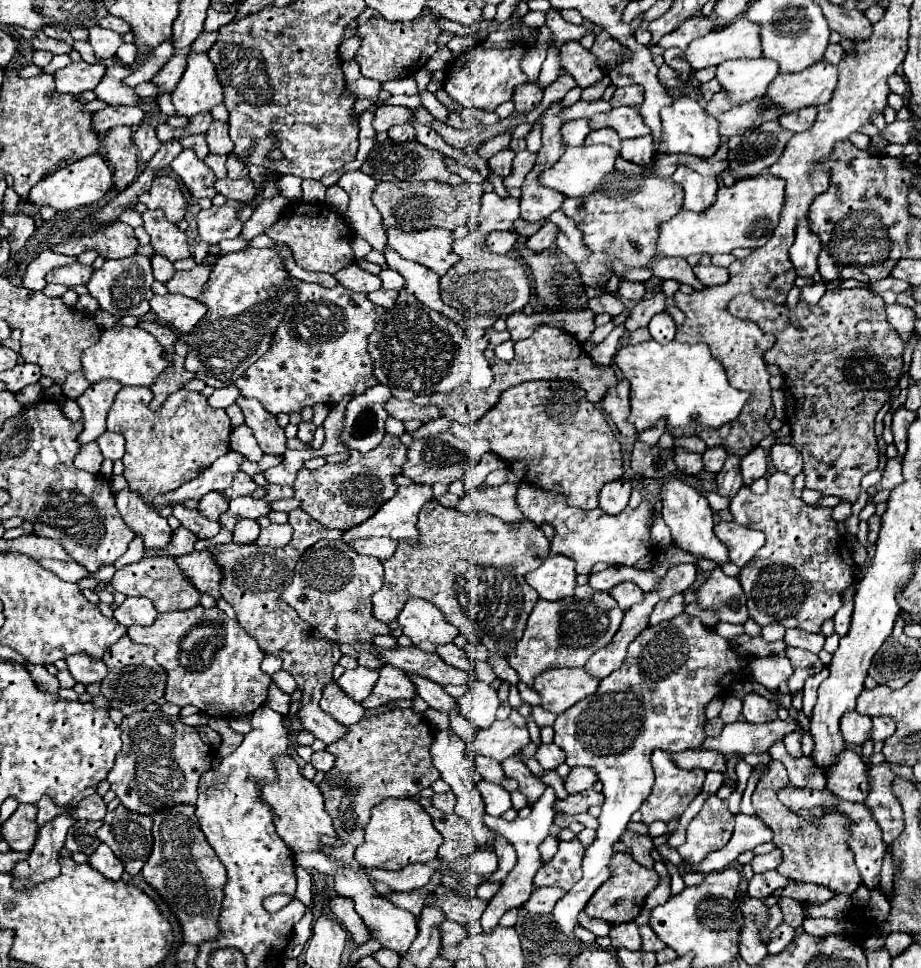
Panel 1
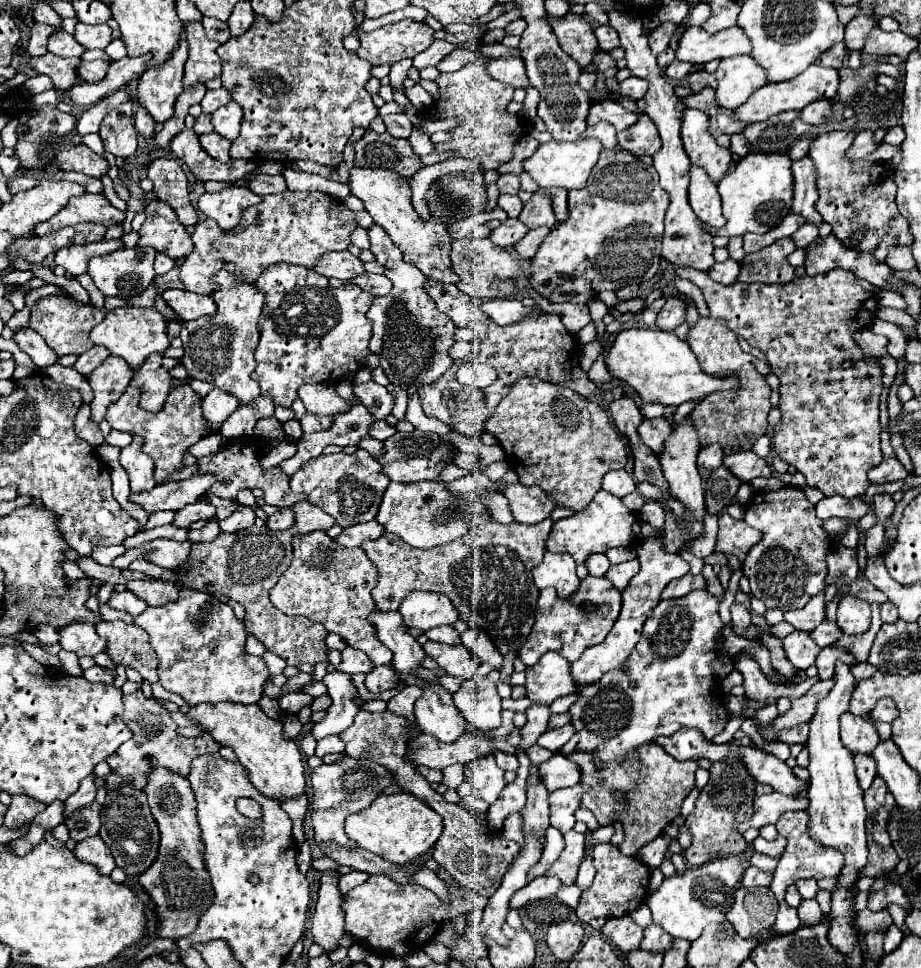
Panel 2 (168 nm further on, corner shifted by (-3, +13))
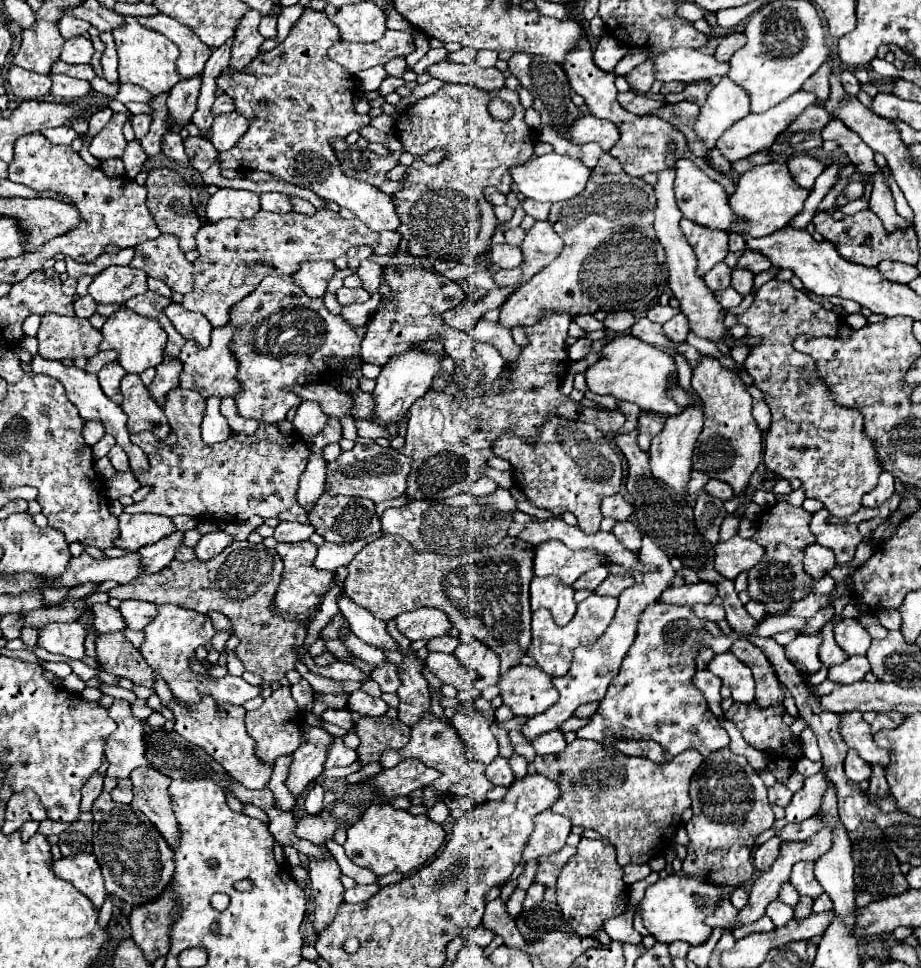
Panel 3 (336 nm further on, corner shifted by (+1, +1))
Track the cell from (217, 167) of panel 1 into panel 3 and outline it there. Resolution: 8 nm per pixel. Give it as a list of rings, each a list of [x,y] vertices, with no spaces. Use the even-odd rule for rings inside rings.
[[[188,136],[184,140],[184,148],[186,148],[186,156],[188,156],[192,168],[198,172],[206,172],[216,162],[218,152],[206,138]]]

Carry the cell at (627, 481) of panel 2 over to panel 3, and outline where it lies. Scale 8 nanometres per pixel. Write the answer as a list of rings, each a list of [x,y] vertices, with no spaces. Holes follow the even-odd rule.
[[[616,494],[616,496],[606,496],[604,502],[602,502],[602,516],[608,516],[608,518],[614,518],[616,522],[624,522],[632,516],[634,512],[634,506],[630,502],[626,502],[622,498],[622,494]]]

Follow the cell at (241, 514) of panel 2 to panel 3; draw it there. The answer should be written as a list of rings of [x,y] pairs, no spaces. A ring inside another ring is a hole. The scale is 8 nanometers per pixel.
[[[216,530],[212,534],[206,534],[198,540],[198,544],[194,546],[194,552],[196,552],[196,558],[198,560],[210,560],[214,558],[216,554],[220,554],[228,544],[232,542],[232,536],[228,536],[226,532],[222,530]]]

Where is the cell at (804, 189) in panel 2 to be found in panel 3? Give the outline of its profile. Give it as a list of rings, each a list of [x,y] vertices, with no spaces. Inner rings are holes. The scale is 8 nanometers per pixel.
[[[800,154],[800,156],[792,156],[788,160],[788,168],[790,168],[790,174],[794,176],[794,180],[800,186],[804,186],[806,190],[810,190],[814,186],[814,180],[822,174],[822,170],[826,166],[808,154]]]

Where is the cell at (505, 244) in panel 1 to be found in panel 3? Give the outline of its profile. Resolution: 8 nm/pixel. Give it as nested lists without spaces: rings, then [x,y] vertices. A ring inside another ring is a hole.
[[[494,244],[490,258],[500,268],[518,268],[524,262],[524,256],[522,256],[520,248],[510,246],[510,244]]]

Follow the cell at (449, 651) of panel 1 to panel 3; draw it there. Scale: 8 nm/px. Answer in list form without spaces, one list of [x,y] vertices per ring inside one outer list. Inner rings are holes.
[[[446,634],[446,636],[438,636],[438,638],[432,638],[430,642],[428,642],[428,650],[430,652],[446,652],[446,654],[452,654],[454,650],[456,650],[456,646],[458,646],[458,638],[454,638],[454,636],[450,636],[450,634]]]

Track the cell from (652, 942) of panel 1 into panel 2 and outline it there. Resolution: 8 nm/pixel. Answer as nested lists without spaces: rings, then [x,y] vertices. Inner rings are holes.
[[[650,924],[644,930],[644,940],[642,940],[640,948],[652,950],[652,952],[666,952],[670,946],[672,946],[672,936],[668,936],[668,932],[660,930],[660,926]]]

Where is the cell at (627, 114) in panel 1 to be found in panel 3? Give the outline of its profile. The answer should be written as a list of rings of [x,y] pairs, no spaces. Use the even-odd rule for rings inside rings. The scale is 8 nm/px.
[[[582,116],[568,128],[568,140],[572,144],[598,142],[604,152],[608,152],[618,138],[620,138],[618,128],[612,122],[594,116]]]

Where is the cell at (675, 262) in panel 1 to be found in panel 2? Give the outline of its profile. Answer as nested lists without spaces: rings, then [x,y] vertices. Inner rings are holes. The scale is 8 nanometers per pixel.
[[[676,266],[676,276],[678,278],[688,278],[692,280],[704,294],[706,298],[706,304],[710,308],[710,316],[712,318],[724,318],[728,322],[728,328],[730,330],[736,330],[736,334],[740,334],[742,338],[748,340],[750,346],[754,348],[760,348],[766,356],[768,356],[768,364],[772,368],[772,372],[780,378],[780,412],[782,412],[782,424],[778,424],[774,428],[774,450],[788,462],[792,464],[798,472],[804,474],[808,486],[816,486],[820,488],[826,496],[832,496],[832,494],[840,494],[840,496],[846,496],[846,498],[856,498],[856,496],[864,496],[866,488],[870,486],[870,480],[866,478],[868,470],[878,466],[882,462],[882,450],[880,450],[880,424],[878,424],[878,416],[880,416],[880,394],[882,394],[882,388],[884,388],[884,382],[882,382],[882,366],[880,366],[880,360],[874,358],[874,356],[866,356],[864,350],[856,344],[854,340],[854,334],[862,330],[862,324],[858,322],[856,316],[852,314],[872,314],[868,310],[878,310],[878,298],[864,290],[858,282],[858,278],[854,274],[848,274],[846,270],[832,270],[828,274],[818,274],[818,276],[796,276],[792,282],[788,284],[744,284],[744,282],[734,282],[732,286],[720,286],[720,282],[714,282],[706,272],[702,270],[696,270],[692,266]]]

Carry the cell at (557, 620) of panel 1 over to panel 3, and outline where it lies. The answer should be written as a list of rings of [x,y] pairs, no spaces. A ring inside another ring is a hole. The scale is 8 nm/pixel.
[[[590,594],[586,600],[582,600],[578,604],[576,614],[564,628],[554,624],[554,620],[552,620],[552,616],[550,616],[550,612],[546,608],[540,608],[540,610],[532,612],[532,644],[528,648],[528,656],[532,656],[536,660],[536,664],[546,674],[550,674],[550,676],[564,676],[570,670],[570,664],[572,664],[572,650],[578,644],[592,644],[592,642],[596,642],[596,638],[612,622],[616,606],[618,606],[616,598]]]

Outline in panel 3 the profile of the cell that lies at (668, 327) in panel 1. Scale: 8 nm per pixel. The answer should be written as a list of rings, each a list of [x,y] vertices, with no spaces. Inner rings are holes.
[[[676,314],[676,316],[670,318],[662,328],[664,328],[666,336],[668,336],[672,342],[676,342],[676,344],[686,342],[686,336],[688,336],[688,332],[690,332],[690,328],[688,328],[688,318],[686,318],[684,314]]]

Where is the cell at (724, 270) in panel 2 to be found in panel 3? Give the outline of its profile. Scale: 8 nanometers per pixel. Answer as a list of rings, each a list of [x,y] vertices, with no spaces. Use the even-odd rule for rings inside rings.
[[[726,288],[724,292],[716,292],[716,300],[720,302],[720,306],[722,306],[724,310],[730,310],[730,308],[736,308],[736,306],[742,302],[742,296],[740,296],[736,290]]]

